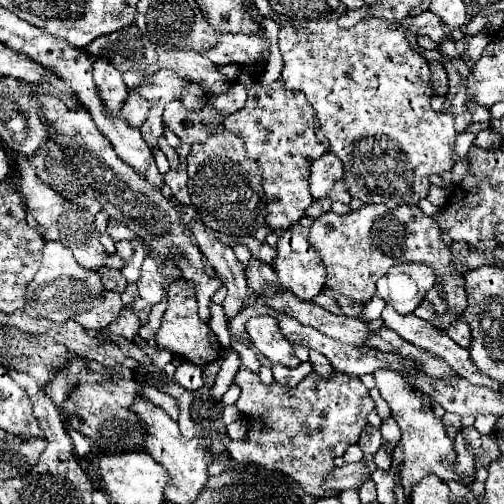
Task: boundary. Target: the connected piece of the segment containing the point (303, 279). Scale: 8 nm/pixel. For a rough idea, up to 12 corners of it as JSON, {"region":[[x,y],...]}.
{"region":[[308,228],[280,234],[274,270],[300,300],[322,292],[326,266]]}

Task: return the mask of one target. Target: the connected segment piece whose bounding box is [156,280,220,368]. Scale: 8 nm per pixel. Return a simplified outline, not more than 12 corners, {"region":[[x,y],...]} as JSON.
{"region":[[178,280],[166,292],[156,344],[200,368],[220,342],[198,316],[196,288]]}

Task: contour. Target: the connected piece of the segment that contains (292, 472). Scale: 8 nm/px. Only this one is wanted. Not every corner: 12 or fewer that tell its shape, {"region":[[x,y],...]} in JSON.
{"region":[[238,370],[230,458],[324,498],[374,408],[358,376]]}

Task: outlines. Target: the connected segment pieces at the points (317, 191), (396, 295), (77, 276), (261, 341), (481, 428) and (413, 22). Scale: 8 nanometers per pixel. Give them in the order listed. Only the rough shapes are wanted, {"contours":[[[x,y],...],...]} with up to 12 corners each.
{"contours":[[[322,154],[310,168],[310,194],[326,198],[344,176],[342,160]],[[423,263],[390,268],[378,294],[398,314],[412,314],[434,286]],[[46,242],[28,284],[38,316],[66,322],[98,304],[102,276]],[[250,318],[250,342],[272,364],[300,364],[276,318]],[[476,416],[474,428],[490,434],[496,424],[496,416]],[[432,12],[408,18],[414,34],[436,44],[448,38],[442,20]]]}

